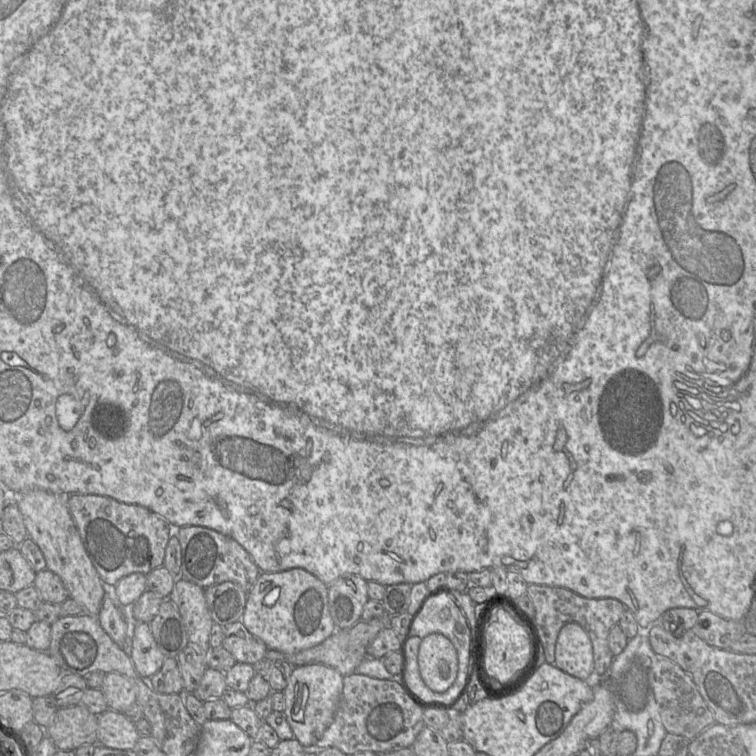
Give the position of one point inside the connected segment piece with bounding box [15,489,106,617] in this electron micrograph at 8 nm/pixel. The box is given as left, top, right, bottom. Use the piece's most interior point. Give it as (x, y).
(48, 521)

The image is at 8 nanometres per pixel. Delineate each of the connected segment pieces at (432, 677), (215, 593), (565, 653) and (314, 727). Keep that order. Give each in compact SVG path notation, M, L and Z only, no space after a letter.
M429 634L420 643L418 665L426 686L434 692L445 692L457 678L457 651L443 634Z
M226 581L205 588L205 599L214 623L225 625L241 621L248 593L238 584Z
M566 623L556 642L555 666L583 681L595 677L593 646L584 628L576 623Z
M323 664L295 666L286 688L284 715L294 738L306 749L315 748L316 742L332 723L343 691L343 675Z

